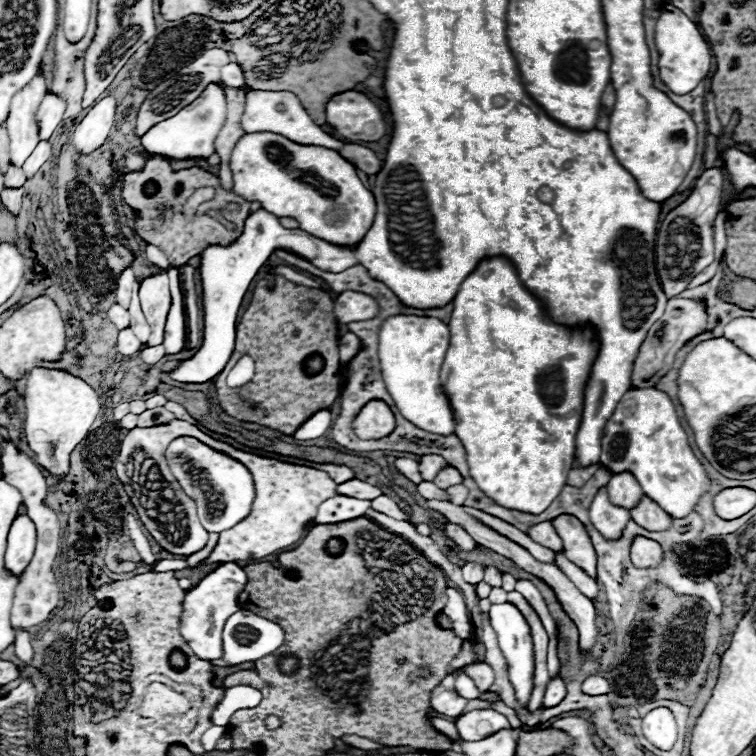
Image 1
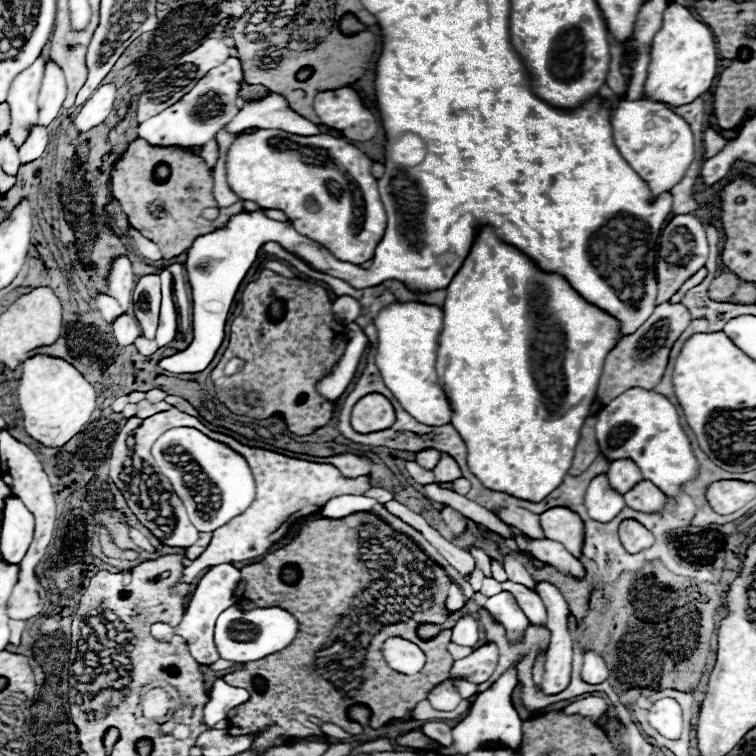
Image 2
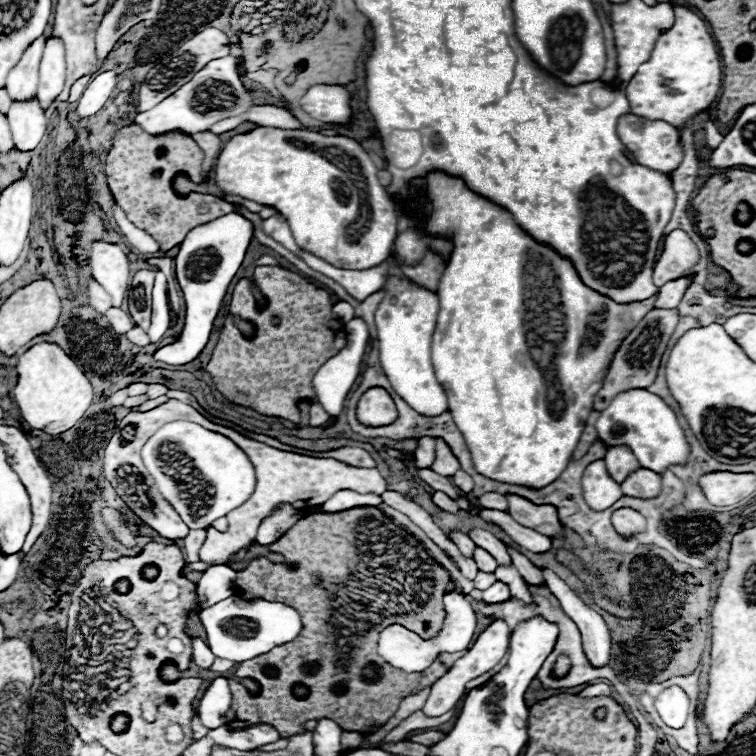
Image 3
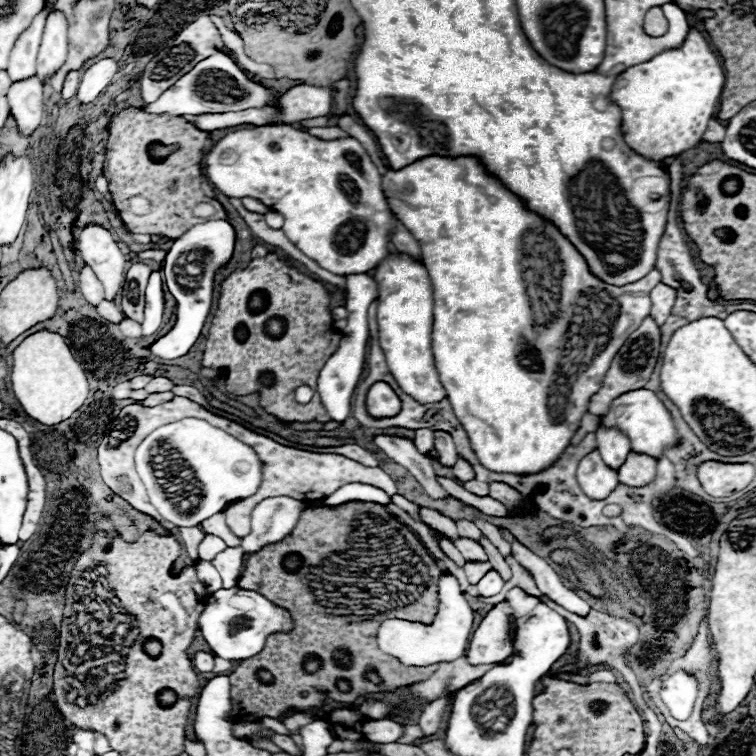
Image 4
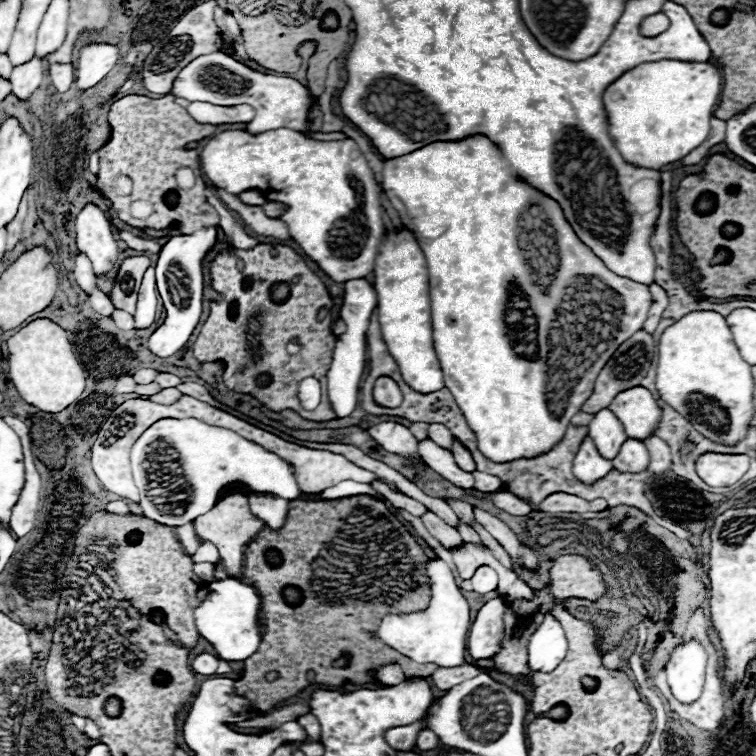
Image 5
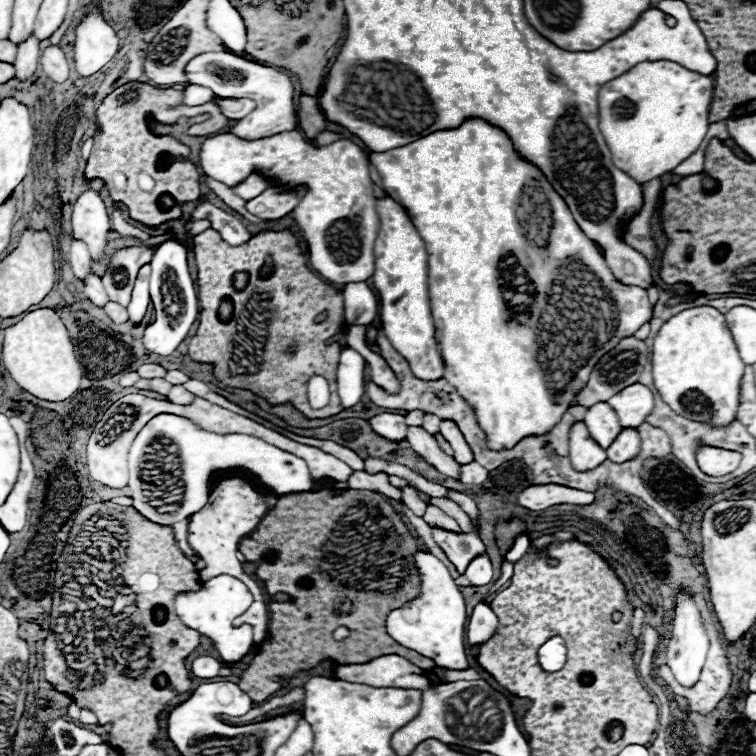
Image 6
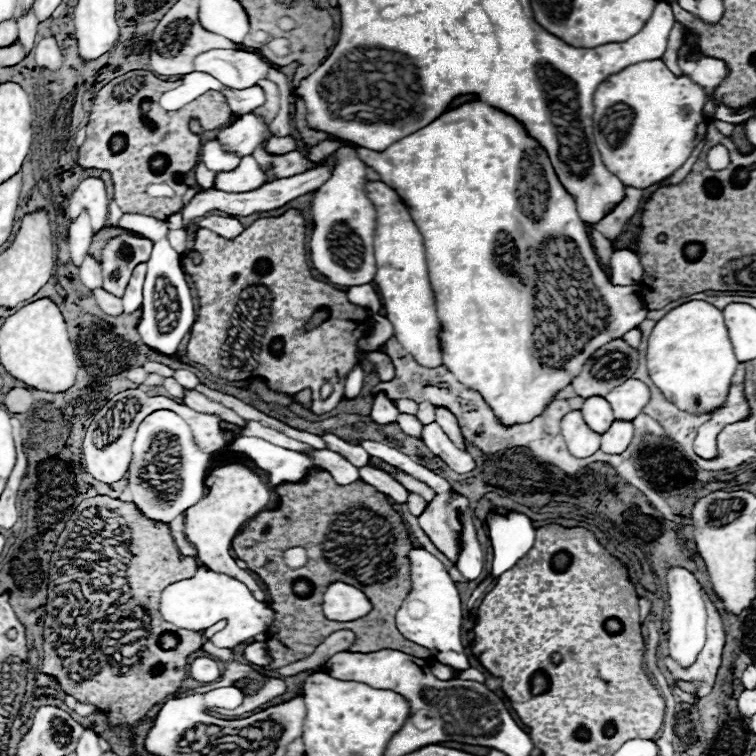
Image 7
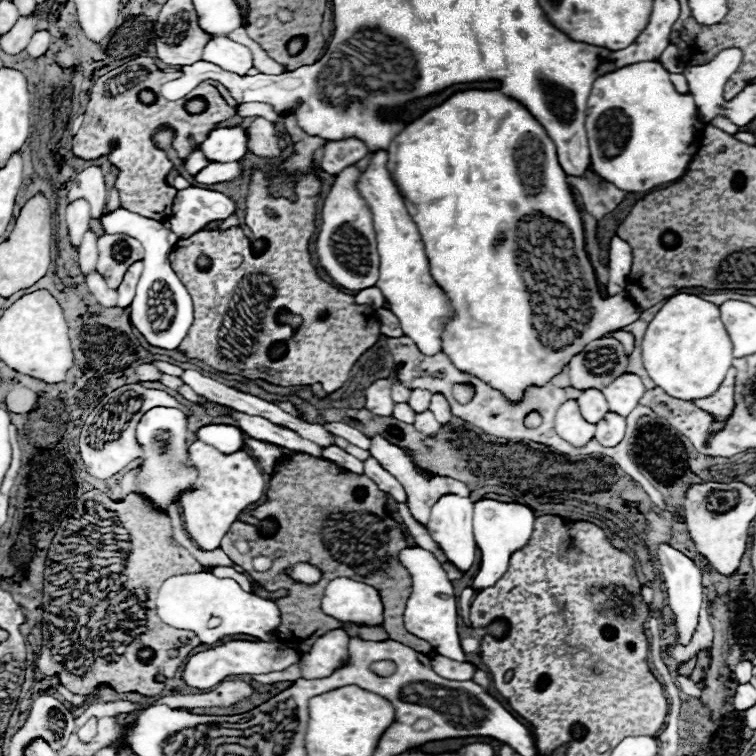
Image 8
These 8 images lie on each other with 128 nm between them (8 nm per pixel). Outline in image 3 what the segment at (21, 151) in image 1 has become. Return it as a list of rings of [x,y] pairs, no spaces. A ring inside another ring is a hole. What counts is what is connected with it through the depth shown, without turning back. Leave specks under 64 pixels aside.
[[[42,34],[24,50],[18,64],[10,70],[10,74],[6,78],[6,90],[12,100],[14,98],[32,98],[36,94],[38,66],[40,66],[44,42],[46,42],[46,36]]]

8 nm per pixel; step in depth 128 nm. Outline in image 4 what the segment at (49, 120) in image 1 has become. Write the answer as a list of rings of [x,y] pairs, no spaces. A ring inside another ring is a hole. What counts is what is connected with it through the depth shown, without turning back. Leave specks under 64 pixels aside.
[[[50,10],[46,16],[46,26],[38,50],[36,74],[44,82],[46,76],[54,74],[66,60],[68,54],[68,22],[66,16],[58,10]]]

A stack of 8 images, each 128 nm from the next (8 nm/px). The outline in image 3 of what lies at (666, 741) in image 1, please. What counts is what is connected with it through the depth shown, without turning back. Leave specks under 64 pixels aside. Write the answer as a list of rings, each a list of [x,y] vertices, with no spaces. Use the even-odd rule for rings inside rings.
[[[670,686],[658,694],[654,706],[668,726],[682,728],[688,718],[690,698],[680,686]]]

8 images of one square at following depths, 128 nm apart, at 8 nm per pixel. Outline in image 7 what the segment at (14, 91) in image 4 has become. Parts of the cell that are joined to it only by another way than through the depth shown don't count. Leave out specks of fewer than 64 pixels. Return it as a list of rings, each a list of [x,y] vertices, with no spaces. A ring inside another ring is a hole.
[[[30,8],[24,16],[18,18],[18,38],[26,50],[26,54],[32,50],[32,46],[36,44],[34,38],[36,38],[36,26],[38,26],[38,20],[34,16],[34,10]]]

